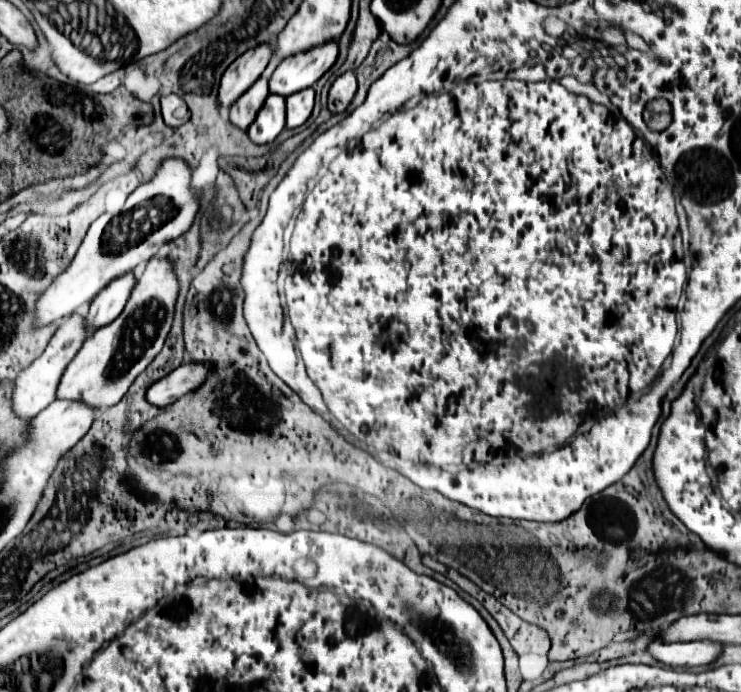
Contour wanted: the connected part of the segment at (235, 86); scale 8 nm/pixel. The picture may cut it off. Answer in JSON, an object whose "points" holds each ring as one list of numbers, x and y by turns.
{"points":[[259,45,237,57,233,65,227,67,219,85,219,107,231,107,263,73,271,59,271,47]]}

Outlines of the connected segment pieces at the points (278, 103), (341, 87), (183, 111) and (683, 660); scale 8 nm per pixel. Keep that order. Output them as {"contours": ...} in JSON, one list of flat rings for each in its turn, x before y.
{"contours":[[[269,95,261,111,257,113,257,119,247,129,247,135,251,137,253,143,265,145,273,143,283,127,285,127,285,99,279,95]],[[347,71,341,77,337,77,329,91,329,111,343,113,351,103,355,91,357,91,357,77,353,71]],[[179,95,161,97,161,113,163,113,163,121,169,127,179,127,189,121,189,109]],[[653,641,647,647,647,653,655,661,669,667,697,667,697,665,709,665,721,653,721,645,707,645,701,641,689,641,689,643]]]}

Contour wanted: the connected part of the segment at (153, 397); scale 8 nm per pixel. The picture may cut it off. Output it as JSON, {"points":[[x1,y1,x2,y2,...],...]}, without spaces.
{"points":[[183,363,175,371,171,371,167,377,155,381,147,389,145,401,159,409,167,407,167,405,175,403,179,397,183,397,185,393,193,391,203,381,205,375,207,375,207,365]]}

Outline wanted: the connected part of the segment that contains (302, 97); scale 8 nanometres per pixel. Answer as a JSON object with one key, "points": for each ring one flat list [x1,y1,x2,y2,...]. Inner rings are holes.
{"points":[[303,89,299,93,289,95,287,97,287,129,295,129,303,125,313,111,313,103,315,103,313,89]]}

